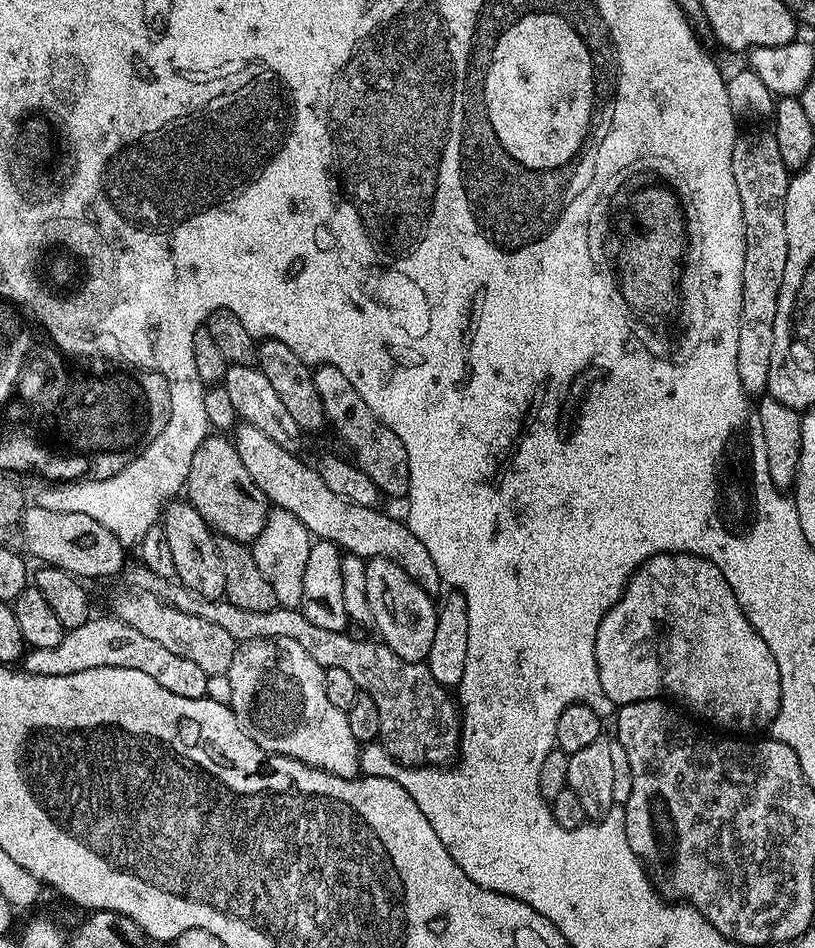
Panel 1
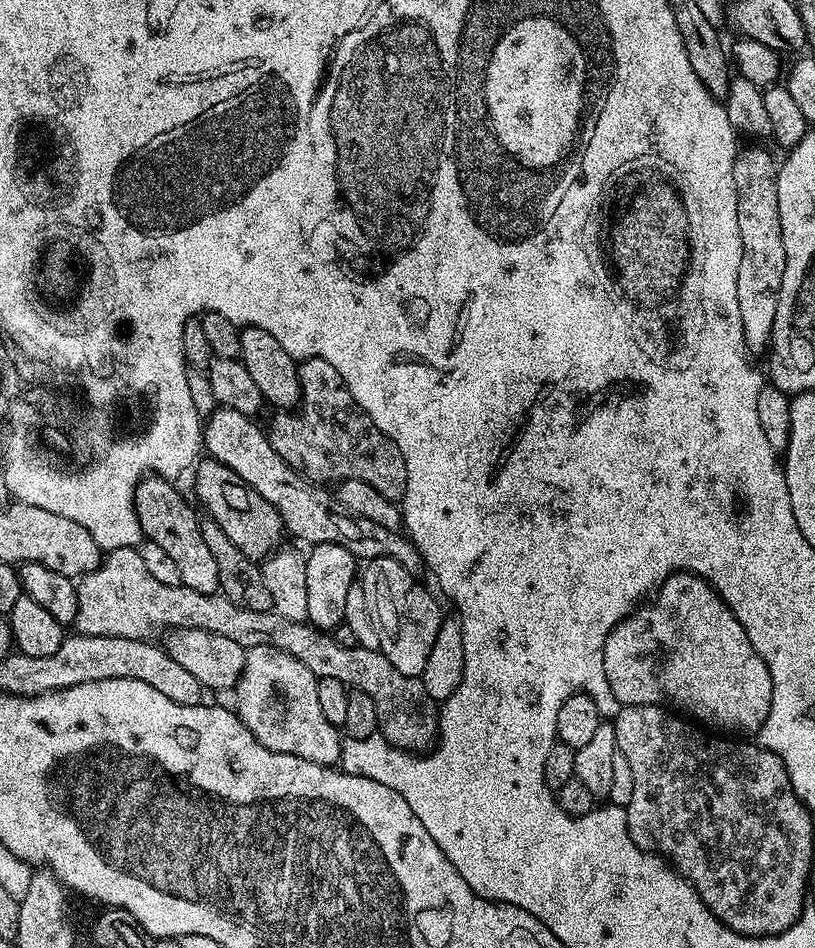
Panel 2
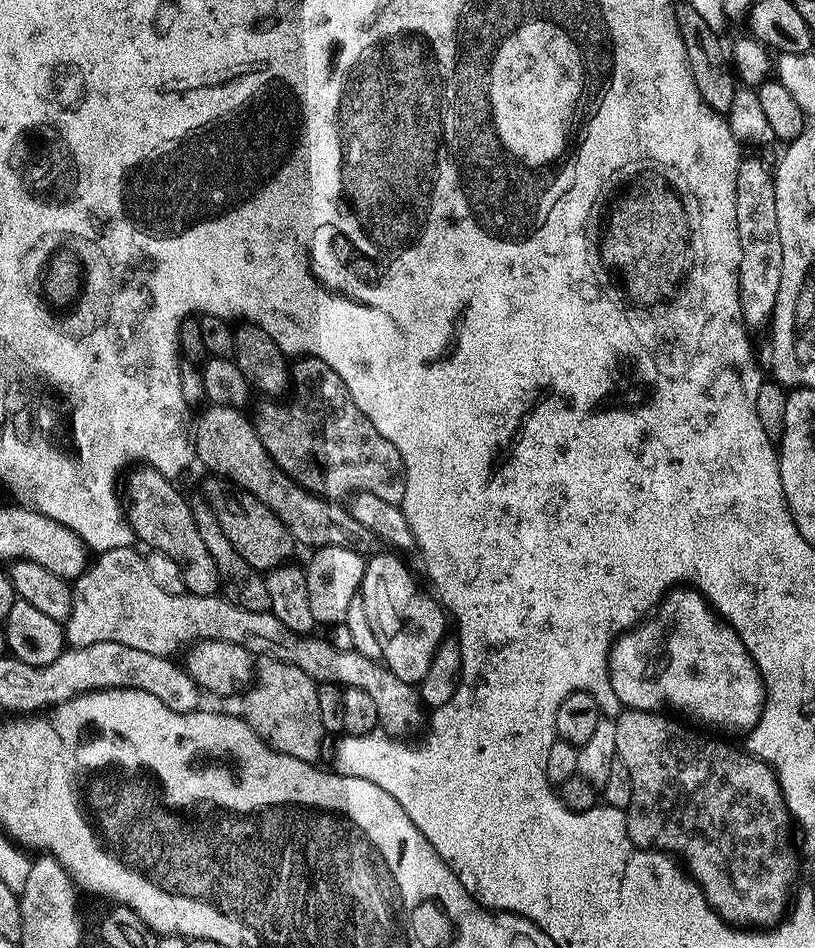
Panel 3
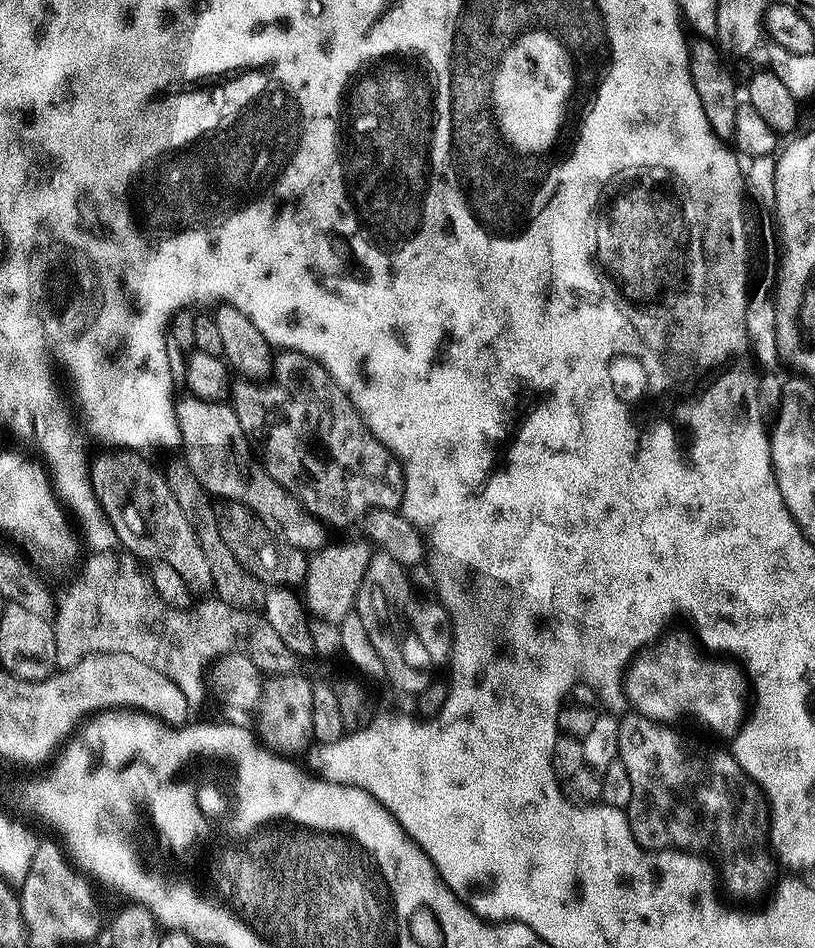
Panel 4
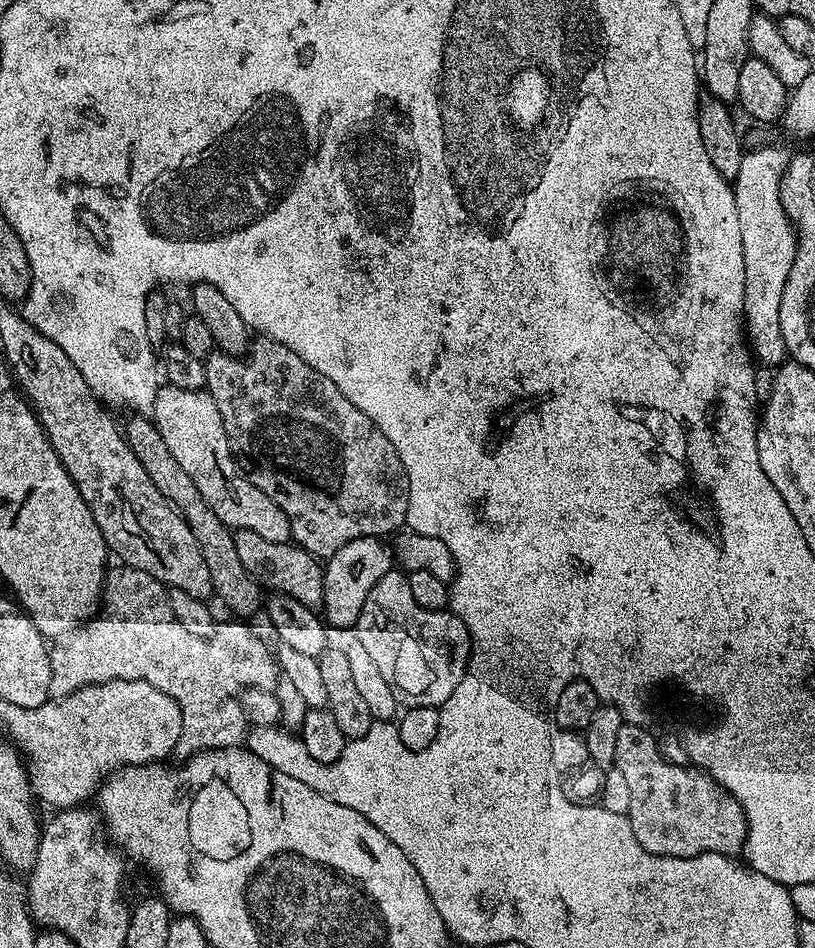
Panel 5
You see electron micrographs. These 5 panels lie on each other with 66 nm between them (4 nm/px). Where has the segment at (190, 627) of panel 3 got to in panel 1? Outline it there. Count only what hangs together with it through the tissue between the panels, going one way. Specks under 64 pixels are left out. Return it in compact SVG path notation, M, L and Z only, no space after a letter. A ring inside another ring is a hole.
M175 587L163 590L164 600L175 605L178 610L222 626L237 642L254 638L290 638L298 642L298 646L302 646L302 650L306 650L306 654L310 654L310 658L314 658L318 666L346 670L346 674L354 678L361 693L369 695L378 706L381 722L378 740L397 765L406 768L427 768L447 765L453 759L454 746L460 743L460 709L453 693L451 696L436 681L436 676L427 668L427 663L406 662L398 658L394 650L372 638L352 641L344 634L337 639L337 632L314 626L314 622L310 622L310 618L306 618L303 611L295 608L277 606L274 610L265 612L242 610L242 606L234 606L226 599L203 600L201 596L195 596L189 588ZM336 639L341 640L332 648L332 640Z

